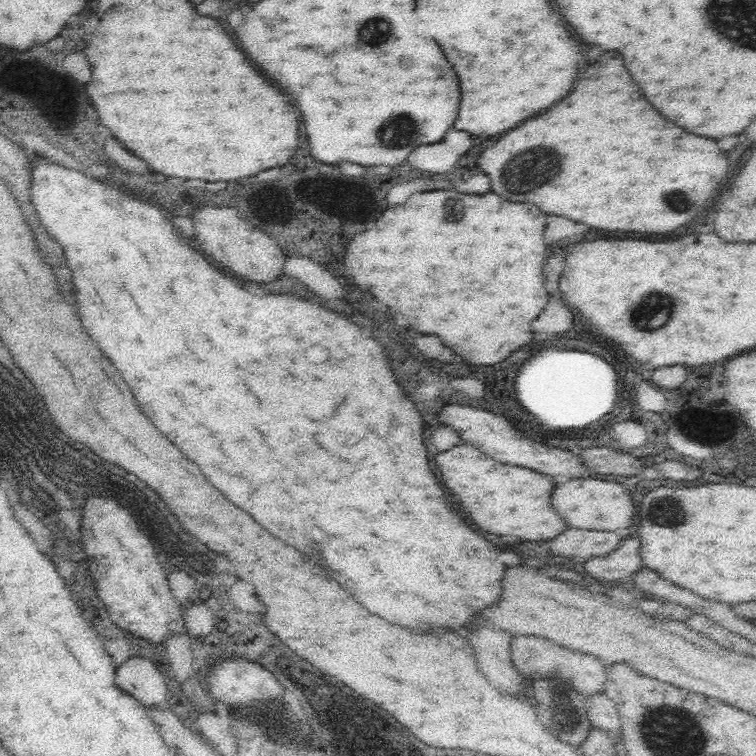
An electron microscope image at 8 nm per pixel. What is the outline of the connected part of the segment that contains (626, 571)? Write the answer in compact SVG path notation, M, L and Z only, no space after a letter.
M628 537L616 550L612 550L606 556L585 558L582 564L585 573L594 579L619 585L644 567L637 553L640 548L638 540L640 540L638 537Z

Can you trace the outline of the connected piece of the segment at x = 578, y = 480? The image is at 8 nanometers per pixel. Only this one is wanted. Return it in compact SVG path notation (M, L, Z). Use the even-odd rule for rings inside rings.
M572 477L556 484L550 498L551 507L572 529L615 531L632 524L636 502L631 500L628 489L616 482L596 480L592 477Z

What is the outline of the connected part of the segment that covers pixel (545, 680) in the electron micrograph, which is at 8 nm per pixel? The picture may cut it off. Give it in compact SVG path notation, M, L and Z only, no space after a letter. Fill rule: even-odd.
M546 675L537 679L529 679L528 695L532 699L540 722L544 728L564 742L579 746L588 736L591 726L587 715L586 697L574 689L574 685L556 677Z

